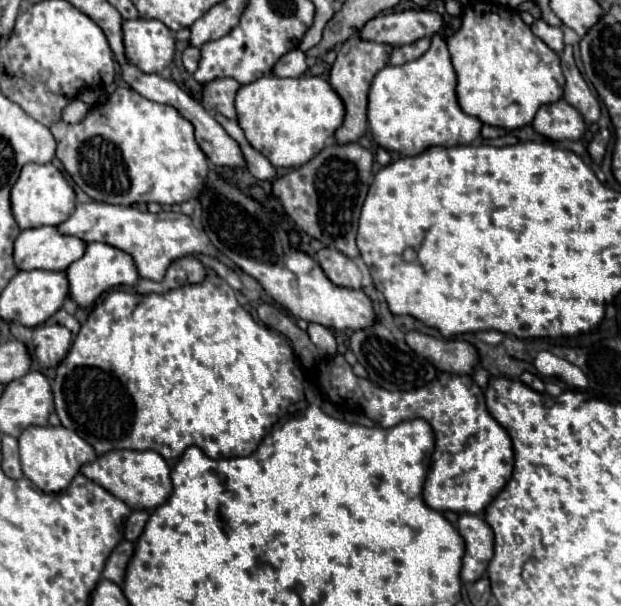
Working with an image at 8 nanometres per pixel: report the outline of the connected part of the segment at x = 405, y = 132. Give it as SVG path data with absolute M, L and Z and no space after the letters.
M434 36L430 50L426 54L422 54L418 60L406 62L402 66L392 66L392 64L384 66L374 76L370 94L368 94L368 126L370 126L374 142L390 152L398 150L402 156L420 154L420 150L424 150L424 146L472 144L480 136L482 122L460 110L454 88L456 88L456 74L454 74L450 54L448 54L448 48L446 48L446 42L442 36Z

